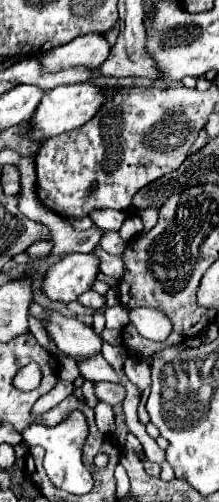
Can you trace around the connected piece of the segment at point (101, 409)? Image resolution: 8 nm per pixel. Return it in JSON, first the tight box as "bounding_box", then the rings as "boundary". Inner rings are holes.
{"bounding_box":[94,401,116,434],"boundary":[[[98,401],[94,412],[98,429],[104,434],[113,434],[116,429],[113,408],[102,401]]]}

